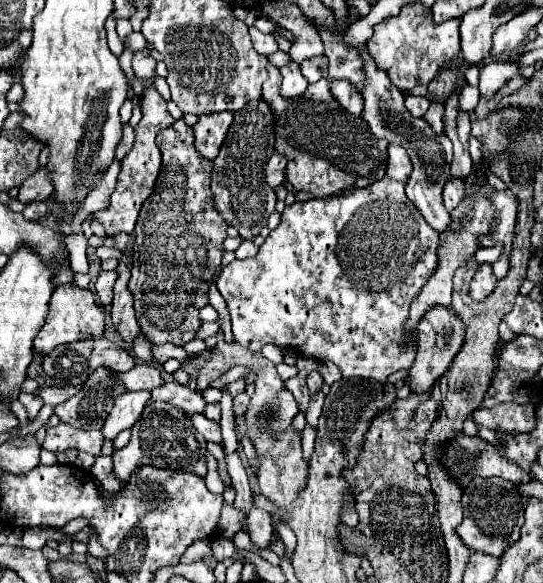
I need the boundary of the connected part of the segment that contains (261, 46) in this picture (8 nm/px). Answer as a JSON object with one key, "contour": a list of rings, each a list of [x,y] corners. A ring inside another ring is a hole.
{"contour":[[[251,26],[251,28],[249,28],[249,34],[251,34],[253,46],[255,46],[255,50],[257,50],[259,54],[269,56],[269,54],[273,54],[273,52],[277,50],[277,42],[275,42],[273,34],[263,34],[263,32],[261,32],[261,30],[257,30],[255,26]]]}

